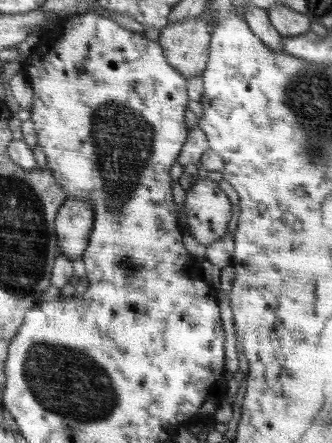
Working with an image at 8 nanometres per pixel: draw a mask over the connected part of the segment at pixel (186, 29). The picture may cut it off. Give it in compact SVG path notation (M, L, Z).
M189 18L175 23L169 23L161 30L159 42L165 48L169 61L179 68L189 79L203 74L209 66L213 48L213 32L211 24L202 18Z

